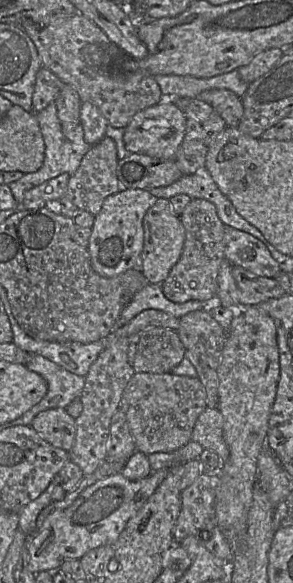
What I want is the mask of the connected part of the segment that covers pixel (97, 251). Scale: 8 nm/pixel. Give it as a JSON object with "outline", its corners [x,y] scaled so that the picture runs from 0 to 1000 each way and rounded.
{"outline":[[[413,324],[365,336],[321,372],[297,429],[317,463],[341,473],[382,477],[444,461],[474,460],[488,427],[488,374],[532,341],[495,324]]]}

